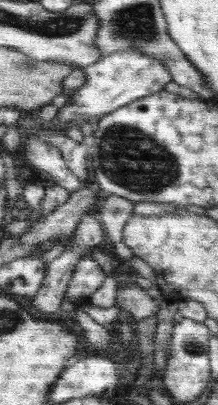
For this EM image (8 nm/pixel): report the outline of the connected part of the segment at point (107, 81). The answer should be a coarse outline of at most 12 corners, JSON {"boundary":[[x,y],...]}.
{"boundary":[[140,50],[102,56],[56,115],[99,119],[166,89],[172,74]]}

